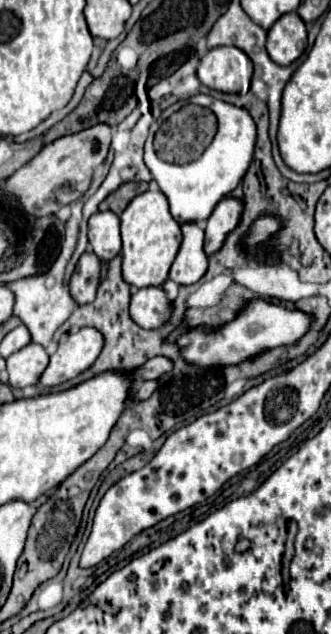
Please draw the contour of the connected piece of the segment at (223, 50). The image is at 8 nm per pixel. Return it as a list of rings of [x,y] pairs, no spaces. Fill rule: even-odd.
[[[236,46],[212,48],[196,70],[200,82],[223,93],[247,94],[251,86],[253,63]]]

